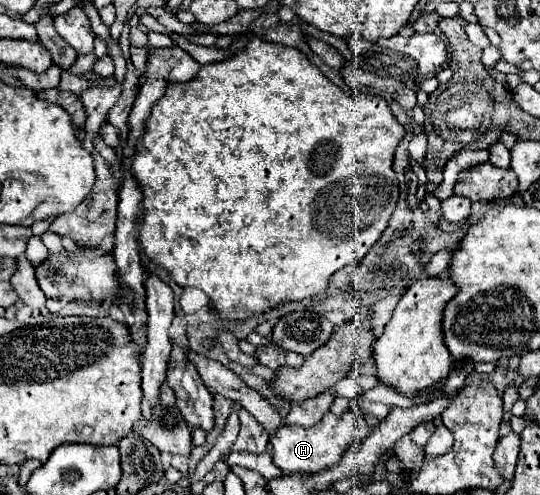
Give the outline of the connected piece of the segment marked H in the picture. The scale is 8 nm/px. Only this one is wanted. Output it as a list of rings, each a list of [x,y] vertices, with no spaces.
[[[351,409],[341,415],[335,415],[329,411],[323,415],[319,425],[317,427],[313,425],[311,429],[283,425],[275,433],[275,437],[271,437],[273,461],[283,469],[285,475],[299,473],[299,471],[317,473],[321,469],[329,469],[329,467],[337,465],[337,461],[341,461],[341,457],[345,455],[345,449],[349,449],[349,445],[353,445],[357,441],[363,441],[365,437],[369,437],[369,433],[371,433],[371,427],[363,419],[363,415],[359,415]]]

